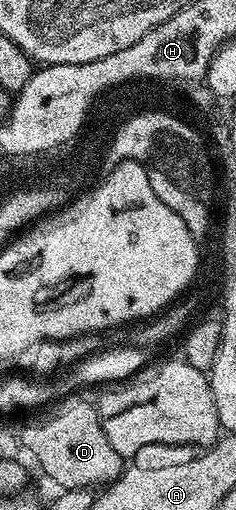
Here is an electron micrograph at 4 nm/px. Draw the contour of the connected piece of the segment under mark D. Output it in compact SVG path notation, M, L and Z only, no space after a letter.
M81 395L70 396L65 403L54 417L47 418L42 425L33 421L19 429L22 450L30 453L37 460L38 467L61 489L108 486L121 476L123 459L119 451L111 447L103 431L96 404L92 400L84 401Z

